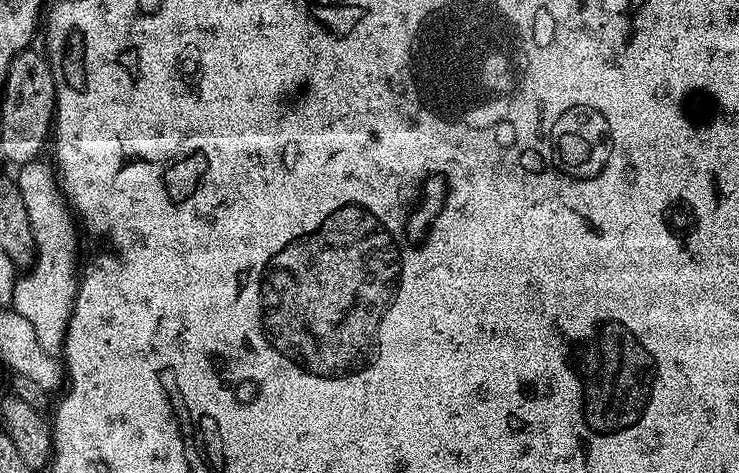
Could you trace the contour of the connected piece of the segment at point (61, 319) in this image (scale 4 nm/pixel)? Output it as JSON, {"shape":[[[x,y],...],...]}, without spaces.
{"shape":[[[37,158],[31,164],[19,165],[14,179],[18,190],[21,192],[22,202],[26,206],[26,214],[29,215],[30,230],[33,231],[34,242],[36,243],[36,258],[27,269],[28,276],[21,275],[14,286],[11,307],[34,330],[34,338],[46,354],[54,357],[61,355],[68,329],[68,320],[72,316],[72,304],[76,300],[76,286],[78,283],[78,264],[76,268],[76,251],[80,248],[80,240],[76,237],[77,221],[70,215],[69,207],[66,205],[63,192],[59,183],[51,171],[44,169],[43,159]]]}

